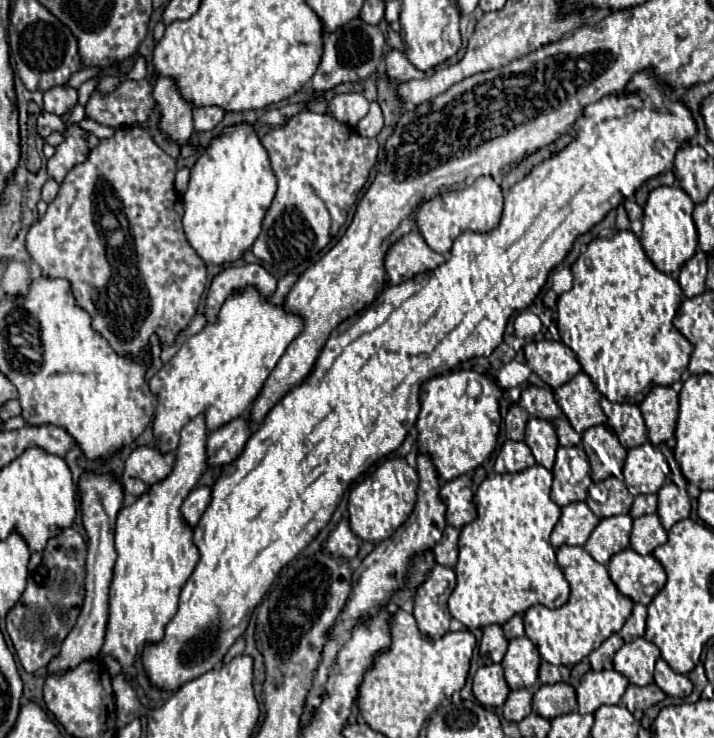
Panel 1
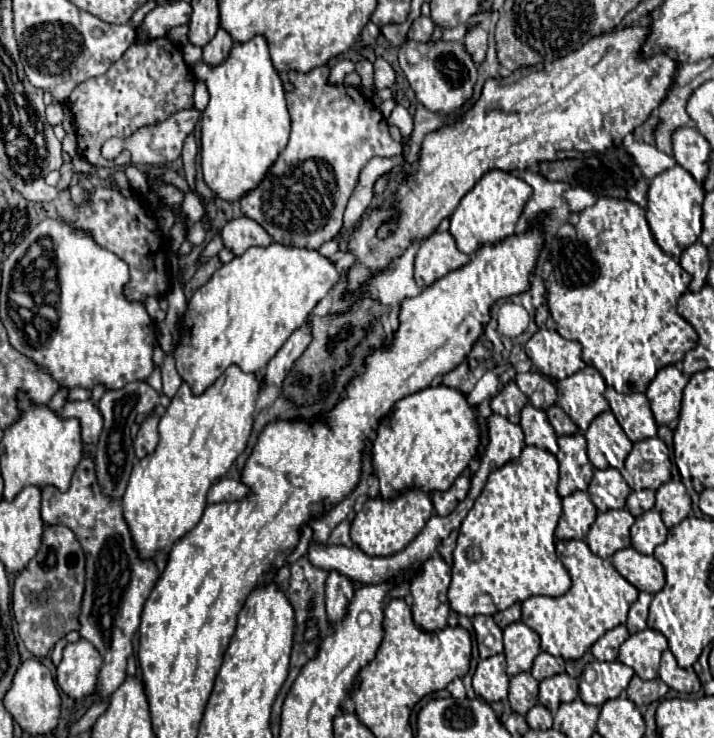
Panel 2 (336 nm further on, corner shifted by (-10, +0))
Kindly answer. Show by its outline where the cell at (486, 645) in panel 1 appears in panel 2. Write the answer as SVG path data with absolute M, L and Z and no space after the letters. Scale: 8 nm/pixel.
M476 615L472 619L472 625L474 625L476 643L478 643L478 651L480 651L482 659L486 659L490 655L498 655L498 653L504 651L504 647L502 647L502 631L494 623L492 617Z

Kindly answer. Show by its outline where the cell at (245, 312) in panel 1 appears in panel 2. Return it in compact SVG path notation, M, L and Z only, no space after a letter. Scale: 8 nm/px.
M270 243L270 247L250 247L214 271L210 281L190 297L188 309L182 317L180 343L174 349L178 373L186 383L192 385L194 393L202 393L206 387L210 387L232 363L246 373L260 373L286 343L290 333L306 323L314 305L330 293L338 277L336 265L318 249L286 247L280 243Z

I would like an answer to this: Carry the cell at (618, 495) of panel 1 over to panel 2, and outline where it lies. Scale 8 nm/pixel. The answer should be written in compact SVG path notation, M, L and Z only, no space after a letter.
M602 445L602 451L604 451L610 465L608 465L608 469L594 471L594 477L588 485L588 495L598 511L622 509L626 505L630 491L632 491L618 471L624 468L624 463L620 463L616 459L616 455L612 453L612 449L608 445Z

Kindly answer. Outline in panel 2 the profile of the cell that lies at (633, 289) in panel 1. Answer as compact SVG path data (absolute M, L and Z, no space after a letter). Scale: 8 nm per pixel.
M598 197L592 207L578 213L574 229L576 237L560 239L560 249L550 259L554 269L548 277L546 301L550 315L558 325L556 331L564 339L580 341L584 363L596 367L604 381L618 393L642 393L662 367L680 363L684 353L698 343L694 327L690 327L676 311L676 301L688 289L692 277L674 257L658 247L650 233L646 211L630 199Z

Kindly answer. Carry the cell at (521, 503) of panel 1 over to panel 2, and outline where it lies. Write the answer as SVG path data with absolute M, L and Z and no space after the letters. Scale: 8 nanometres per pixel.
M526 445L518 459L508 461L504 467L492 471L488 481L460 525L458 545L454 549L452 581L448 587L450 607L458 615L494 615L514 603L520 603L532 595L560 597L570 589L570 575L556 557L554 529L562 515L562 499L556 491L558 485L558 461L540 447Z

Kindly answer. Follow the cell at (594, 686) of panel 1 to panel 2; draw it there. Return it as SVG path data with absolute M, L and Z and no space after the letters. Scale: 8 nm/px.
M592 661L585 667L580 677L580 699L588 705L602 705L608 699L616 699L628 687L632 675L634 675L634 671L620 661L612 661L612 663Z

